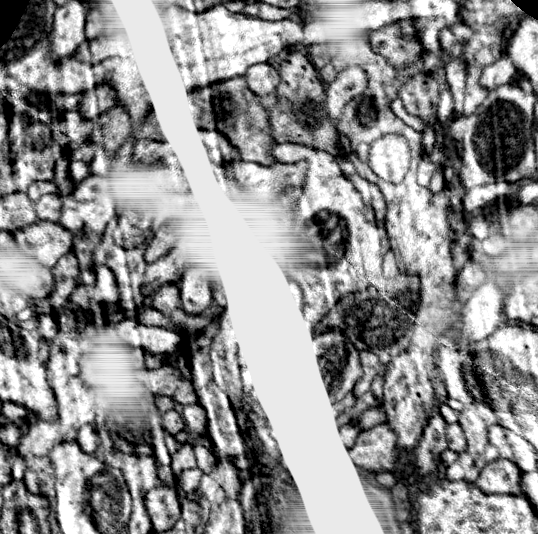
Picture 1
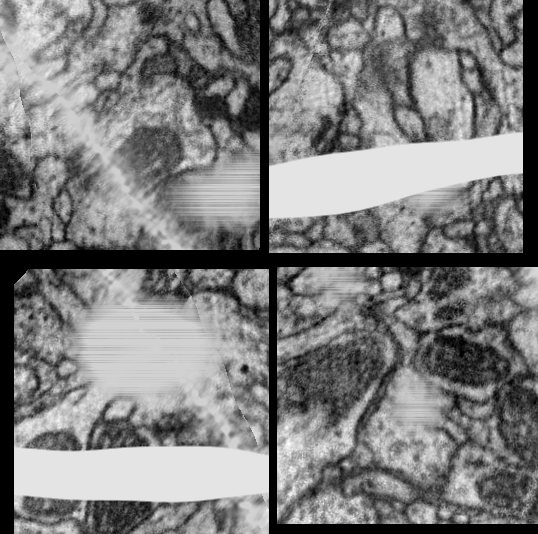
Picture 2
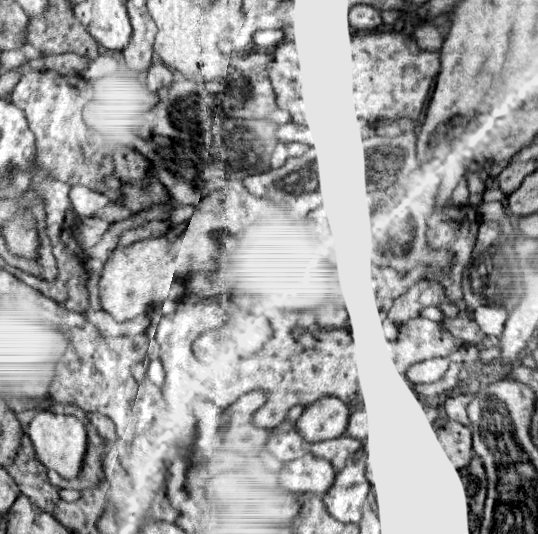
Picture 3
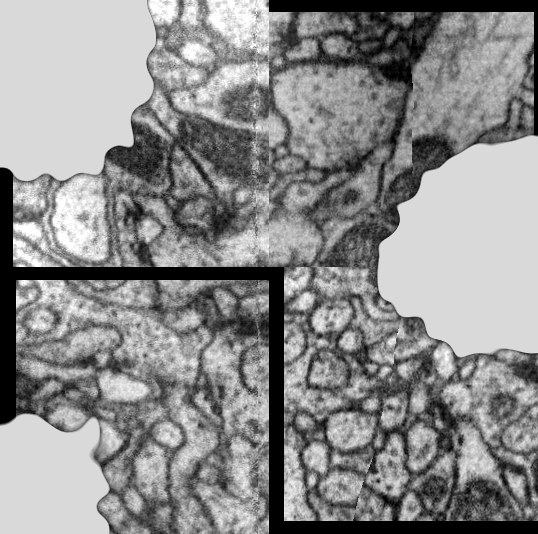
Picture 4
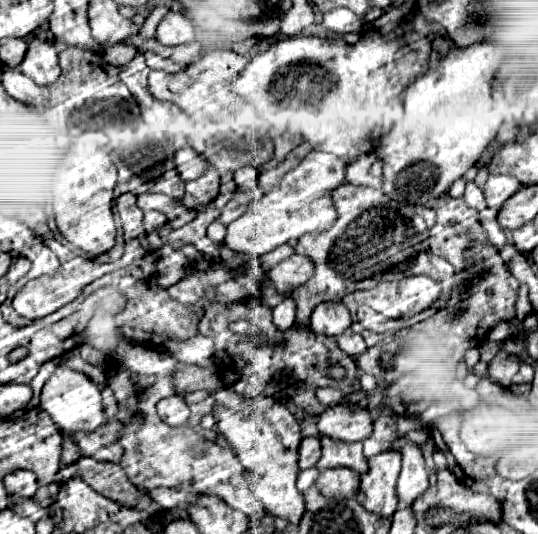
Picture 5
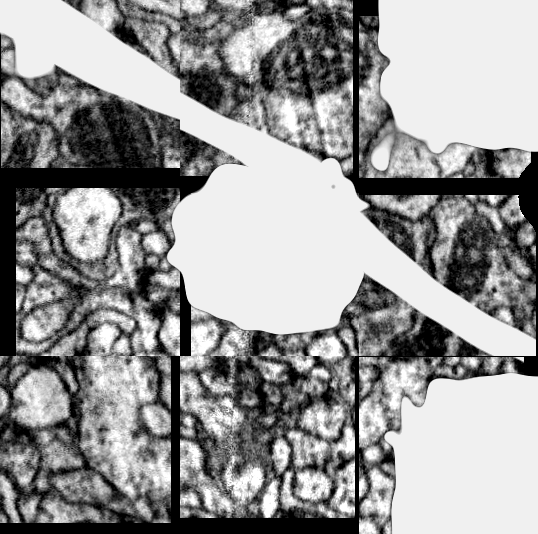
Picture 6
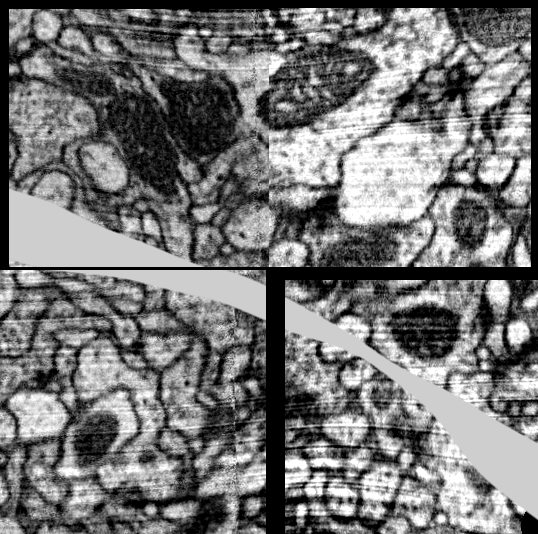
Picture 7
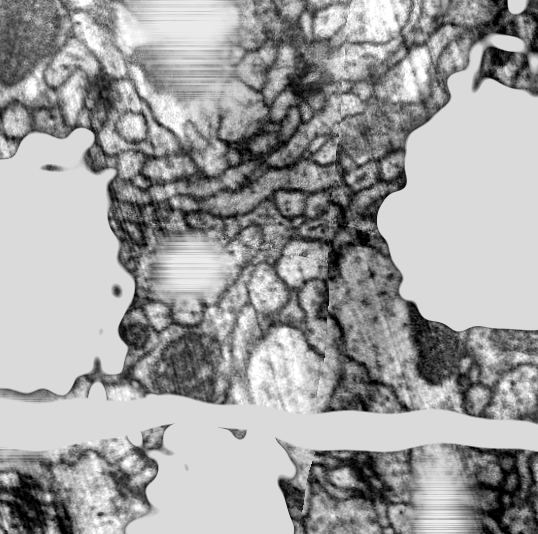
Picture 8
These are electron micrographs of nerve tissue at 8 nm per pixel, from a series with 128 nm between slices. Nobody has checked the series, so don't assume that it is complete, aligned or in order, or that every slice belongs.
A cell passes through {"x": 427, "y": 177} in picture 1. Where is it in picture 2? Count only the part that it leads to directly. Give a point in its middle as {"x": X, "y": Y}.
{"x": 84, "y": 93}

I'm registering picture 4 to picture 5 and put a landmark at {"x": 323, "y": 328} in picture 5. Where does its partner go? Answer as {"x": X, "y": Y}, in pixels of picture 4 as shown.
{"x": 325, "y": 329}

